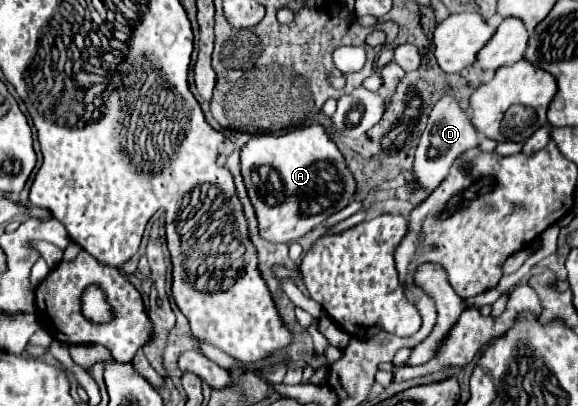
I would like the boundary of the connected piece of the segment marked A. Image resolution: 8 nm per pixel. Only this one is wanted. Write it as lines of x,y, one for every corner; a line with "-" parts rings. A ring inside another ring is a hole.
322,125
300,127
284,135
256,135
242,147
240,159
244,183
258,215
260,235
272,243
290,243
304,237
330,215
344,209
356,193
354,175
-
276,173
280,189
270,191
270,179

